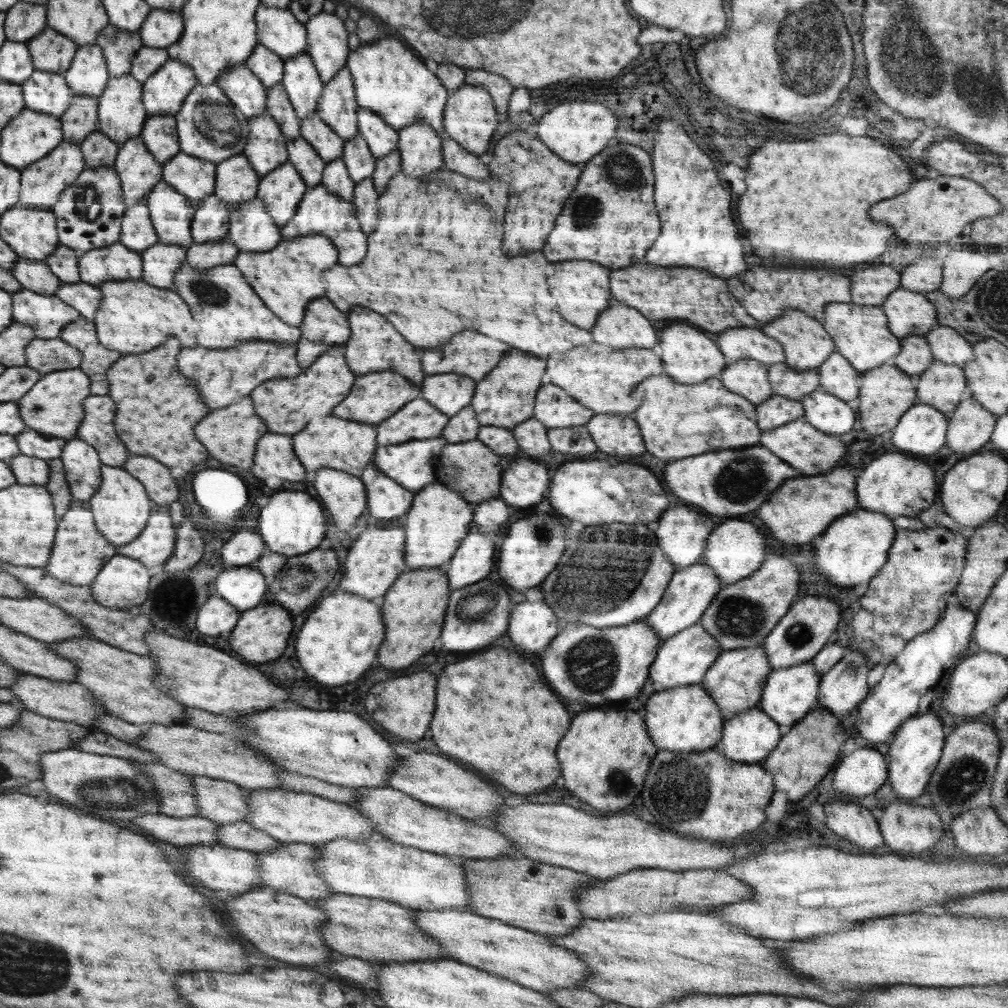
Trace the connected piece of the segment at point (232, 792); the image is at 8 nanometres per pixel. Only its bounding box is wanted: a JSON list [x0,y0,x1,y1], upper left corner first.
[191,775,250,824]

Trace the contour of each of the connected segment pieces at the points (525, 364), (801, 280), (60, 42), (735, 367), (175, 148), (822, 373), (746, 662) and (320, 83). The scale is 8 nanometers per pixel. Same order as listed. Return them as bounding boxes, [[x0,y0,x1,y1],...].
[[472,350,546,429],[726,266,851,324],[27,27,79,75],[718,360,774,405],[141,114,181,166],[817,350,860,402],[701,646,772,721],[282,53,324,120]]

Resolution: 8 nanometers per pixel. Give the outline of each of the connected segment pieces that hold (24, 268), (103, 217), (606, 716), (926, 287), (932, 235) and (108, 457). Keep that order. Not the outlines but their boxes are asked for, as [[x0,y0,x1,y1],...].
[[10,258,62,296],[50,166,128,258],[558,706,657,812],[901,256,943,293],[870,175,1003,246],[75,396,128,466]]

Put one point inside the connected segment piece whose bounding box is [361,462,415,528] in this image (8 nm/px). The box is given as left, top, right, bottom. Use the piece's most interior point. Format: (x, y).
(387, 499)

